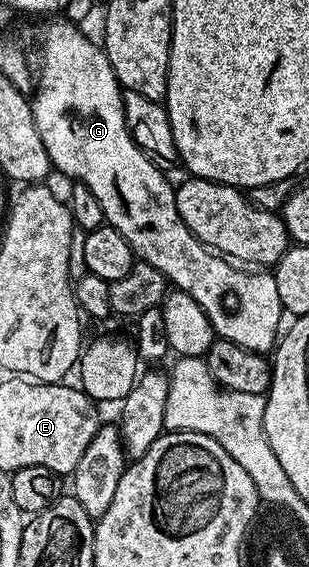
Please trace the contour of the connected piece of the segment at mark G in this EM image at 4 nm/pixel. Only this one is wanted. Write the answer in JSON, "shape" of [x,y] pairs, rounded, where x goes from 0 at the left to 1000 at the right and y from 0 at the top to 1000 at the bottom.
{"shape":[[[214,32],[168,35],[178,37],[139,56],[139,122],[120,127],[100,176],[120,236],[133,236],[133,250],[146,250],[168,298],[233,310],[233,319],[301,335],[314,356],[327,356],[337,390],[405,418],[447,457],[508,469],[576,513],[605,515],[631,527],[696,577],[699,594],[822,621],[874,623],[909,591],[903,570],[922,563],[887,485],[864,476],[812,478],[764,469],[744,457],[676,441],[608,406],[566,362],[566,332],[528,312],[537,310],[531,298],[511,296],[411,235],[398,162],[343,90],[311,72],[307,79],[256,51],[265,48],[252,41]]]}

